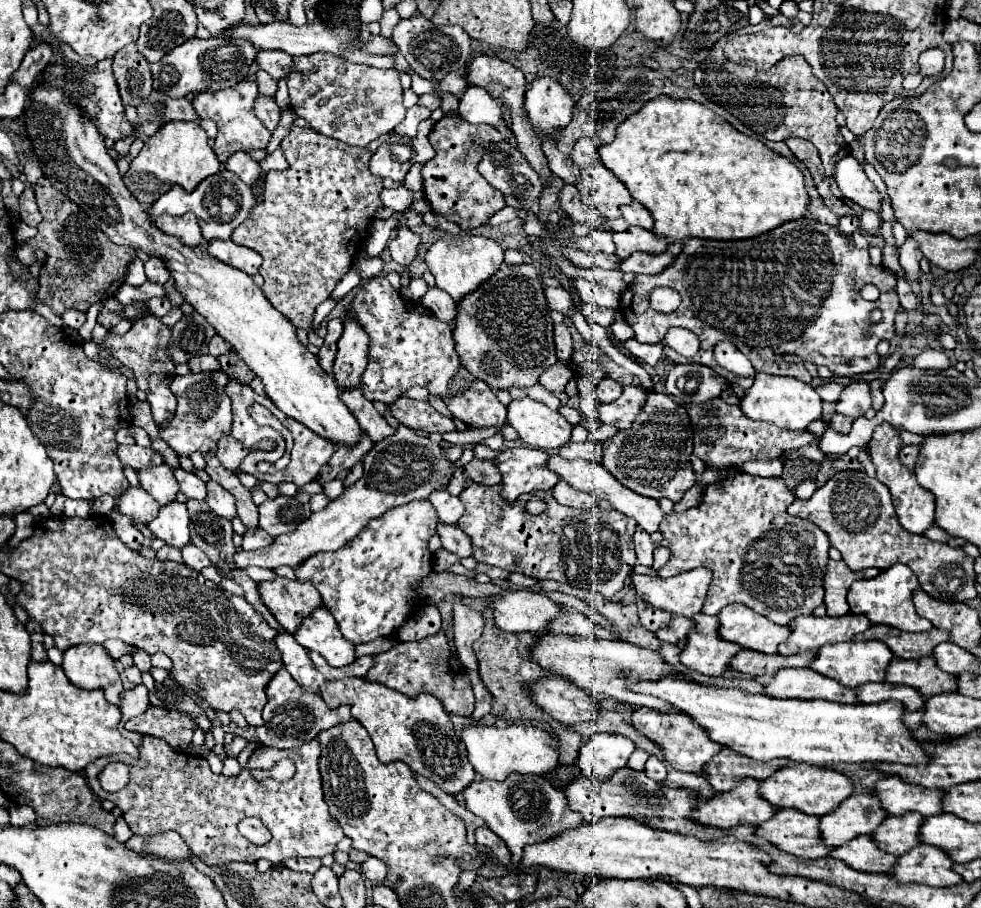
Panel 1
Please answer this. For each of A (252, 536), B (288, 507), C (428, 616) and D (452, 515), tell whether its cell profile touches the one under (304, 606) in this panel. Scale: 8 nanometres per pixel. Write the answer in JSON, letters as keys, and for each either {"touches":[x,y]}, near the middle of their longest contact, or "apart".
{"A":"apart","B":"apart","C":"apart","D":"apart"}

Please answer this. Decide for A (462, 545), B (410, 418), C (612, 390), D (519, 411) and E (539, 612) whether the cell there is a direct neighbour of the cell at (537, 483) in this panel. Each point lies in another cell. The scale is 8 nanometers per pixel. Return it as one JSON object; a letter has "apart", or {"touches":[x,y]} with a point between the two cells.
{"A":"apart","B":"apart","C":"apart","D":{"touches":[535,447]},"E":"apart"}

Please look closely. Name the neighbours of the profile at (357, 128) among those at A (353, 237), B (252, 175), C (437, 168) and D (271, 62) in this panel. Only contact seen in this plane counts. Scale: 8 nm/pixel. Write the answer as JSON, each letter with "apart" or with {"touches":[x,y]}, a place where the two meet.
{"A":{"touches":[336,139]},"B":"apart","C":"apart","D":{"touches":[291,68]}}

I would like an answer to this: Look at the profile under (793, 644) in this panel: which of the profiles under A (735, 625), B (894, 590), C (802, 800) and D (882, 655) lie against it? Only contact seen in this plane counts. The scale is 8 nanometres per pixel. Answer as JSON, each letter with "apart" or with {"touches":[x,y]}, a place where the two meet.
{"A":{"touches":[786,639]},"B":{"touches":[862,614]},"C":"apart","D":{"touches":[832,643]}}

